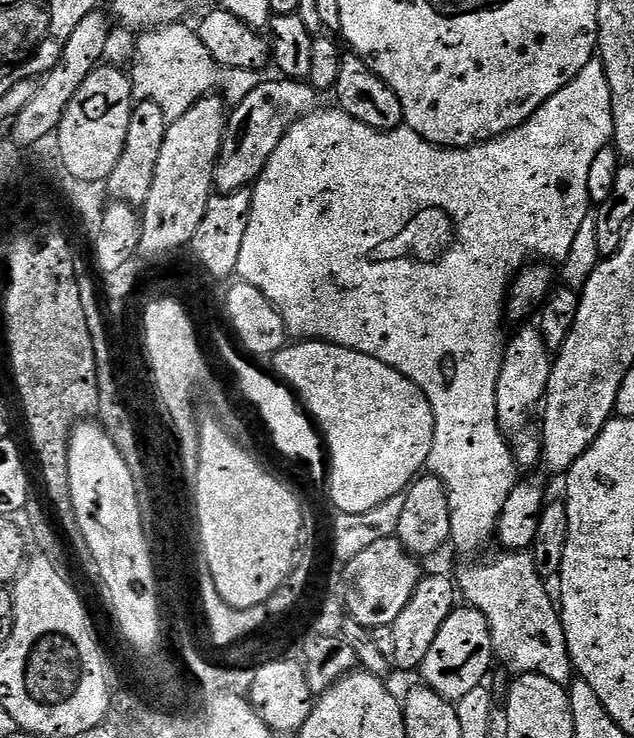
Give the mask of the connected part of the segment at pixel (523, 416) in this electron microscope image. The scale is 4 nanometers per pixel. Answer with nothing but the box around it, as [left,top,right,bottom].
[496,326,553,434]

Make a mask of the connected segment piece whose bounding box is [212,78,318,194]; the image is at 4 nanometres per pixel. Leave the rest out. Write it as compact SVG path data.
M275 78L247 89L226 120L224 141L218 154L212 183L217 193L237 192L255 184L278 142L302 116L317 111L318 93L306 82Z

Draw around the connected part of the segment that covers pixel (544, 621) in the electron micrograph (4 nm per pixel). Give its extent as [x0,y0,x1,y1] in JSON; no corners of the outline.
[458,551,574,685]

